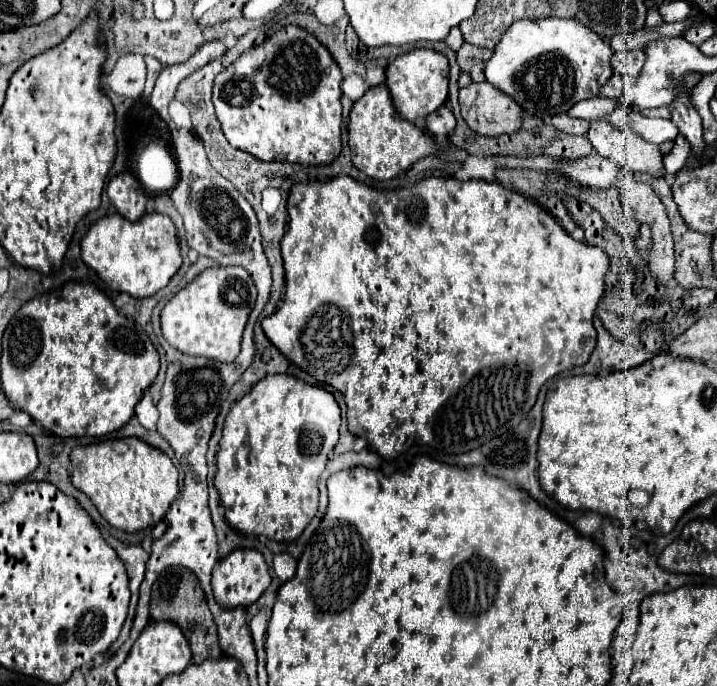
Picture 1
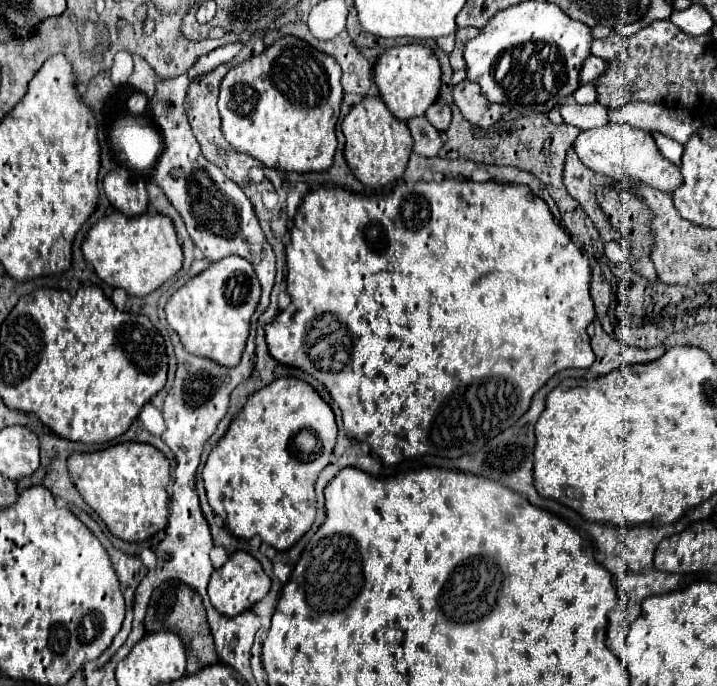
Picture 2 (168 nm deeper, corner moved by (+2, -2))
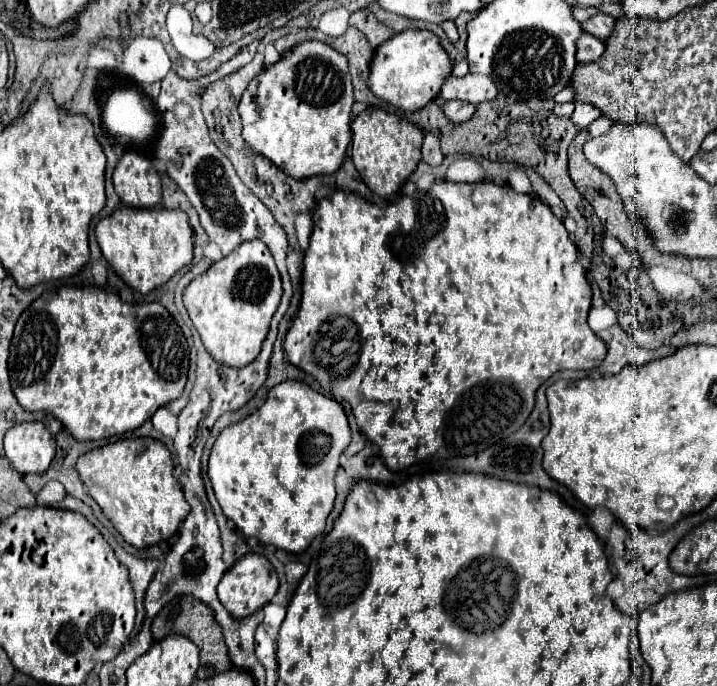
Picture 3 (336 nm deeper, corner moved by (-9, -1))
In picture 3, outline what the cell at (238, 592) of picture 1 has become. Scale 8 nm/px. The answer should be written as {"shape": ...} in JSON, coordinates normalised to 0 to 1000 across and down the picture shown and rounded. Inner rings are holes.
{"shape":[[[342,808],[339,813],[333,813],[328,819],[325,828],[319,828],[314,834],[314,840],[308,843],[308,848],[303,854],[303,866],[305,866],[308,880],[325,901],[344,901],[344,898],[356,895],[361,886],[367,886],[384,869],[386,854],[389,854],[386,837],[384,837],[378,819],[364,808]]]}

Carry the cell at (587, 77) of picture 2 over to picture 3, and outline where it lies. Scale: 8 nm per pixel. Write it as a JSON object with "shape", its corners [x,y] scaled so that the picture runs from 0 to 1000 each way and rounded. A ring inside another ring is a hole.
{"shape":[[[813,47],[805,55],[805,79],[802,79],[802,85],[808,90],[827,90],[830,85],[835,85],[841,79],[841,73],[844,73],[844,64],[835,55],[830,55],[821,47]]]}

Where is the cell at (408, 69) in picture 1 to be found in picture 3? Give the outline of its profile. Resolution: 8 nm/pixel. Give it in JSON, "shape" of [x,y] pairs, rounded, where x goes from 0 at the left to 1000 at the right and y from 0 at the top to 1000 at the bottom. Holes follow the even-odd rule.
{"shape":[[[570,41],[554,47],[531,67],[526,67],[520,90],[515,96],[512,125],[517,128],[517,134],[526,143],[559,157],[562,163],[579,163],[609,143],[621,114],[629,108],[632,93],[612,55],[601,44]]]}

